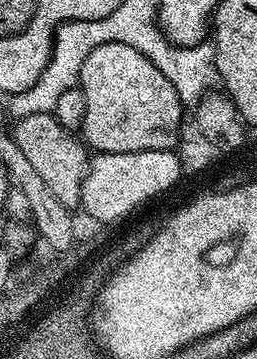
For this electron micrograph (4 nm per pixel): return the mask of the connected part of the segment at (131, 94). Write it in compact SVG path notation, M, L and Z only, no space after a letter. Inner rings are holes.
M109 42L94 48L86 56L86 64L82 64L78 85L86 96L82 138L93 151L146 152L171 150L177 145L182 113L178 92L138 48Z

